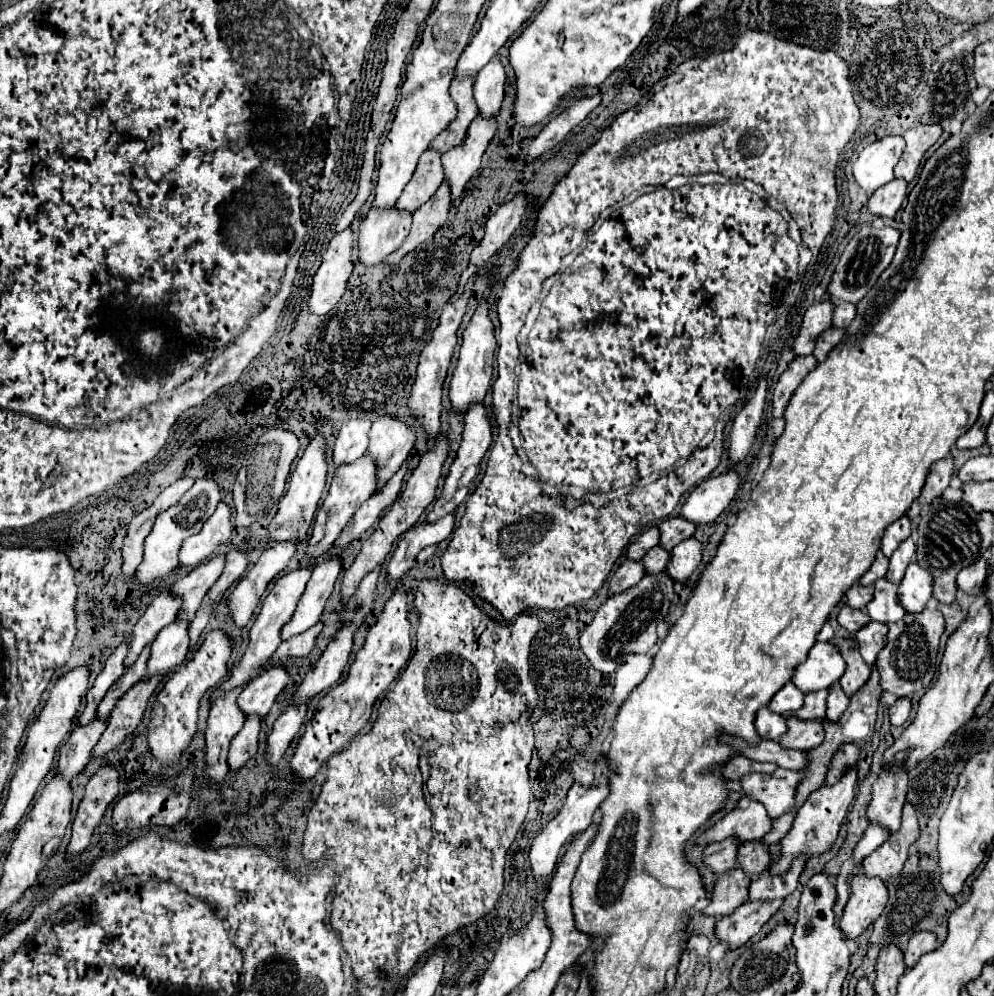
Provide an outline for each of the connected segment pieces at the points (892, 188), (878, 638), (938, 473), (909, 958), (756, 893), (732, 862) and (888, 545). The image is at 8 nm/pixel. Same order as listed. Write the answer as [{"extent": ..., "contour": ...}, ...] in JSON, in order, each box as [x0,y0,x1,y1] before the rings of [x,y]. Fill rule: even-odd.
[{"extent":[869,179,907,217],"contour":[[[893,179],[869,197],[869,211],[879,217],[895,217],[907,197],[907,181]]]},{"extent":[855,621,887,667],"contour":[[[869,621],[863,629],[857,631],[855,639],[861,647],[863,659],[867,661],[869,667],[873,667],[879,651],[885,647],[885,641],[887,641],[887,625],[877,623],[877,621]]]},{"extent":[919,455,955,503],"contour":[[[947,455],[947,457],[941,459],[941,461],[937,461],[937,463],[931,467],[931,473],[929,473],[927,483],[925,483],[923,491],[921,491],[919,501],[921,501],[921,503],[929,503],[929,501],[933,501],[935,497],[941,497],[941,493],[943,493],[945,487],[949,485],[949,479],[951,479],[953,473],[955,473],[955,469],[953,469],[953,457],[951,457],[951,455]]]},{"extent":[905,931,937,969],"contour":[[[927,931],[915,933],[915,935],[909,939],[907,949],[905,949],[905,965],[907,965],[907,969],[911,969],[921,955],[931,953],[931,951],[935,951],[935,949],[937,949],[937,939],[935,939],[933,933],[927,933]]]},{"extent":[749,859,803,899],"contour":[[[801,859],[795,861],[791,873],[787,873],[787,877],[767,877],[767,871],[751,883],[749,887],[749,899],[785,899],[787,895],[791,895],[797,887],[797,879],[803,871]]]},{"extent":[703,837,741,875],"contour":[[[727,837],[721,843],[709,845],[703,853],[705,865],[709,865],[717,875],[729,871],[731,867],[737,865],[739,847],[741,847],[741,843],[737,843],[737,839],[733,839],[733,837]]]},{"extent":[881,515,911,557],"contour":[[[903,515],[901,519],[897,519],[895,523],[891,523],[885,529],[885,535],[883,535],[883,541],[881,541],[881,551],[887,557],[891,557],[893,551],[899,547],[899,543],[905,541],[907,537],[911,537],[911,519],[907,515]]]}]

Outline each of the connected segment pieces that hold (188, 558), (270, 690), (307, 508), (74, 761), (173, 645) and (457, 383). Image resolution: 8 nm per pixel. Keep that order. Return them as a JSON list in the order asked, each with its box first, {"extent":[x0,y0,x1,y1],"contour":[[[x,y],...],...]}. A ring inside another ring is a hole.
[{"extent":[179,503,231,569],"contour":[[[219,503],[217,511],[203,525],[199,535],[193,535],[183,543],[179,553],[179,565],[193,569],[209,561],[215,555],[215,551],[231,537],[231,533],[231,509],[225,503]]]},{"extent":[237,667,289,721],"contour":[[[267,667],[263,671],[263,677],[257,677],[255,681],[251,681],[239,695],[237,705],[243,711],[245,717],[259,717],[259,721],[263,721],[271,709],[271,705],[275,703],[275,697],[283,691],[283,687],[287,685],[289,675],[283,667]]]},{"extent":[267,433,327,545],"contour":[[[317,433],[317,437],[311,441],[309,449],[305,449],[303,457],[297,463],[295,473],[291,475],[291,483],[287,493],[279,499],[279,511],[273,517],[273,521],[267,527],[267,541],[271,543],[283,543],[283,541],[291,541],[295,545],[303,543],[303,539],[307,539],[309,527],[313,523],[323,487],[325,487],[325,475],[327,475],[327,461],[325,461],[325,437],[321,433]]]},{"extent":[55,719,107,783],"contour":[[[99,719],[85,727],[77,725],[77,729],[67,737],[63,747],[59,749],[59,763],[55,767],[57,777],[63,777],[71,783],[87,767],[87,763],[91,761],[93,747],[97,745],[105,725],[107,723]]]},{"extent":[145,619,187,677],"contour":[[[175,619],[167,625],[151,645],[151,657],[147,661],[145,677],[169,677],[175,673],[175,667],[181,665],[187,657],[187,621]]]},{"extent":[449,303,497,417],"contour":[[[481,303],[479,309],[475,311],[473,319],[469,321],[467,329],[463,331],[463,343],[459,349],[457,367],[455,367],[451,383],[449,383],[449,399],[451,399],[455,415],[465,417],[465,413],[471,409],[471,405],[483,401],[483,397],[489,389],[489,381],[491,381],[495,345],[497,345],[497,341],[495,341],[495,333],[493,333],[493,323],[487,315],[487,305]]]}]

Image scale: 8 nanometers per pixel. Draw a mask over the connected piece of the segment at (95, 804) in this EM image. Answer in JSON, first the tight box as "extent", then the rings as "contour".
{"extent":[67,765,117,861],"contour":[[[105,765],[87,783],[85,797],[73,819],[73,835],[67,845],[67,861],[71,861],[77,853],[83,853],[89,847],[95,825],[101,823],[109,803],[113,803],[117,797],[117,781],[117,771],[111,765]]]}

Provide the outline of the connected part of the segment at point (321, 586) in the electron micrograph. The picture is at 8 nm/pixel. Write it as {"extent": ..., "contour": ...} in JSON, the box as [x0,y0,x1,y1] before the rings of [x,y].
{"extent":[281,559,341,641],"contour":[[[327,559],[323,563],[319,563],[305,587],[305,593],[301,595],[297,609],[291,617],[291,621],[281,629],[281,639],[287,641],[299,633],[305,633],[309,627],[313,627],[319,619],[321,613],[325,609],[325,601],[329,599],[333,585],[339,577],[341,571],[341,561],[335,559]]]}

